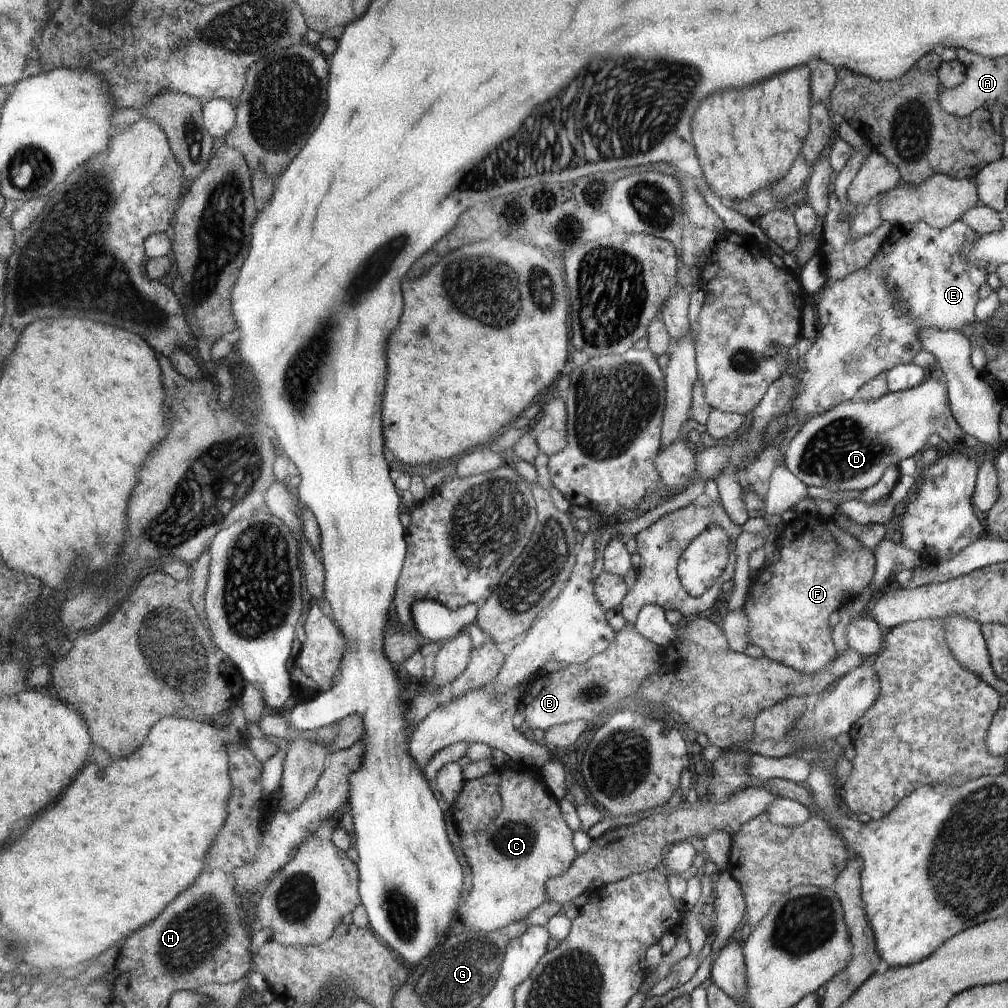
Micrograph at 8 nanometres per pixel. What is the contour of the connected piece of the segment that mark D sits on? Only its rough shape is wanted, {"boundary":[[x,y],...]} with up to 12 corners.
{"boundary":[[942,381],[844,400],[789,440],[806,487],[857,492],[955,424]]}

